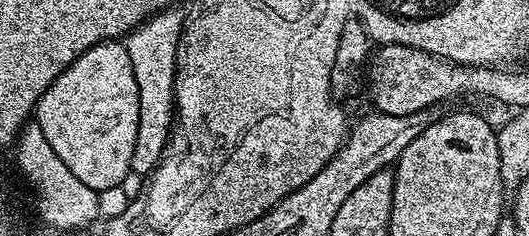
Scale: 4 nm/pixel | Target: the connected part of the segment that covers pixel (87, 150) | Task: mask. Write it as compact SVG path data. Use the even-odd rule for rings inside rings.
M120 39L101 41L79 54L77 60L42 94L33 116L35 125L41 128L53 152L77 180L98 194L117 187L132 171L133 148L140 124L140 92L126 43Z

